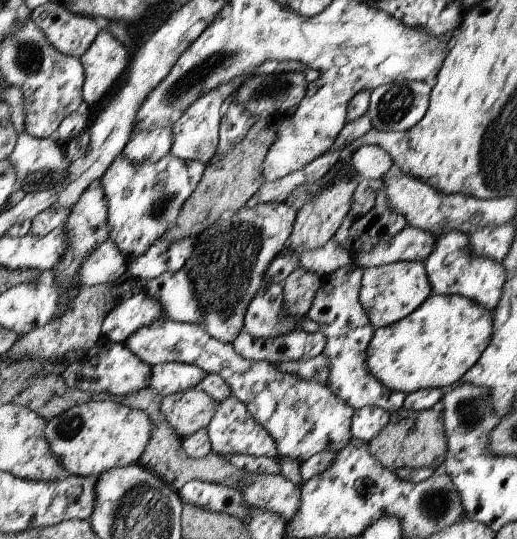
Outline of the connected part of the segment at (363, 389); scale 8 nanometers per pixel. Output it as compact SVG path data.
M352 263L321 277L321 287L306 316L319 324L320 332L326 339L322 354L328 357L329 391L355 411L365 406L375 406L391 413L402 408L406 395L389 391L369 373L366 351L375 329L359 303L364 270Z

